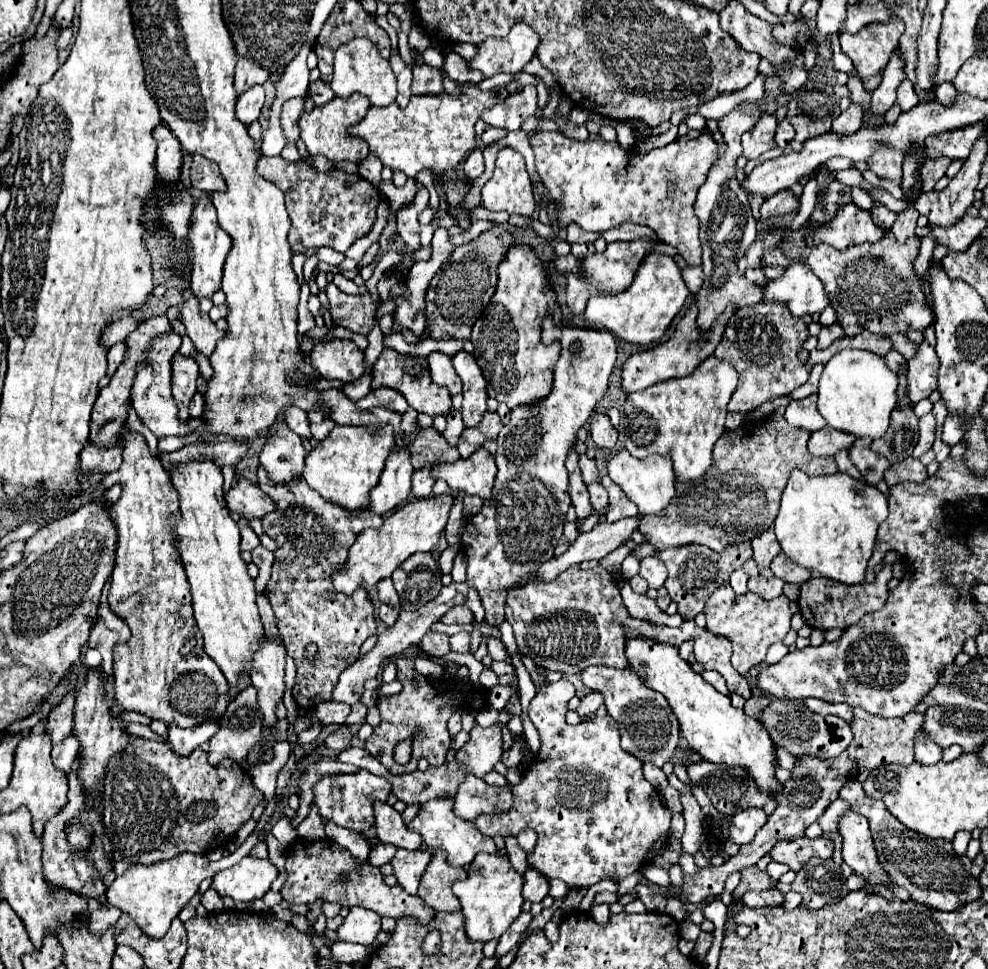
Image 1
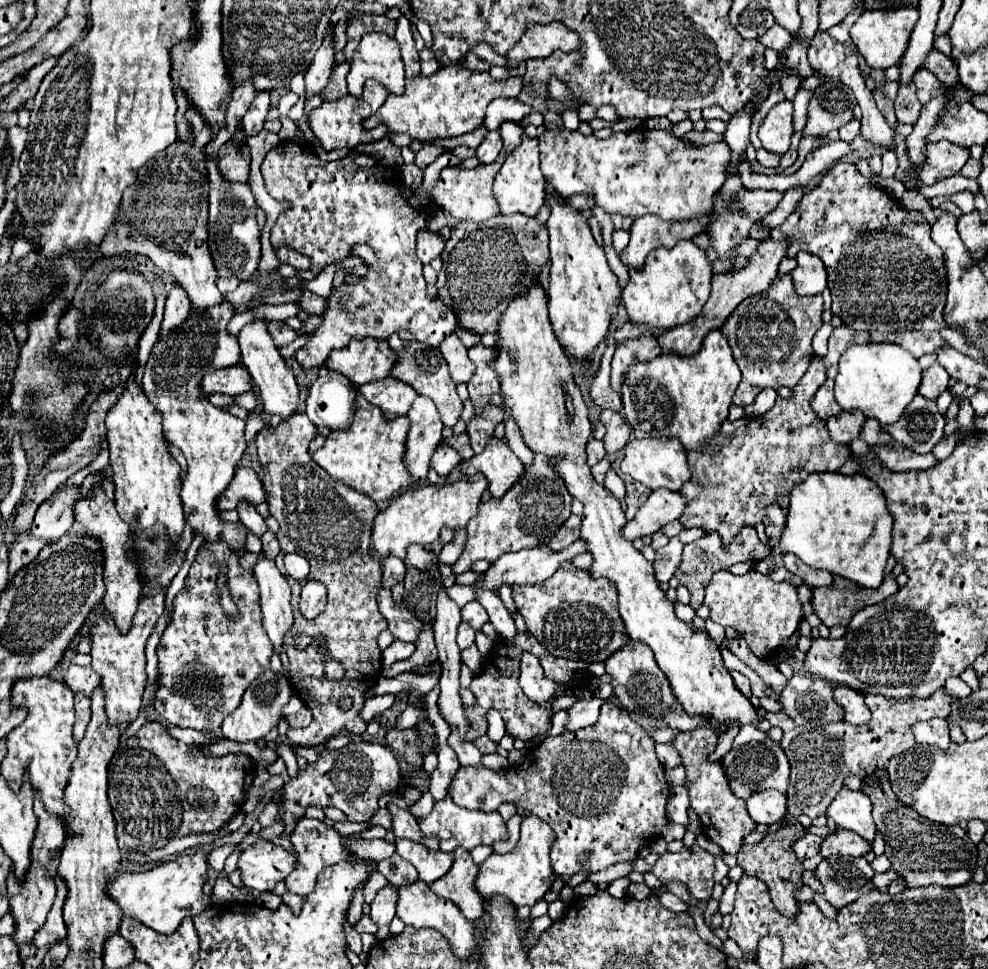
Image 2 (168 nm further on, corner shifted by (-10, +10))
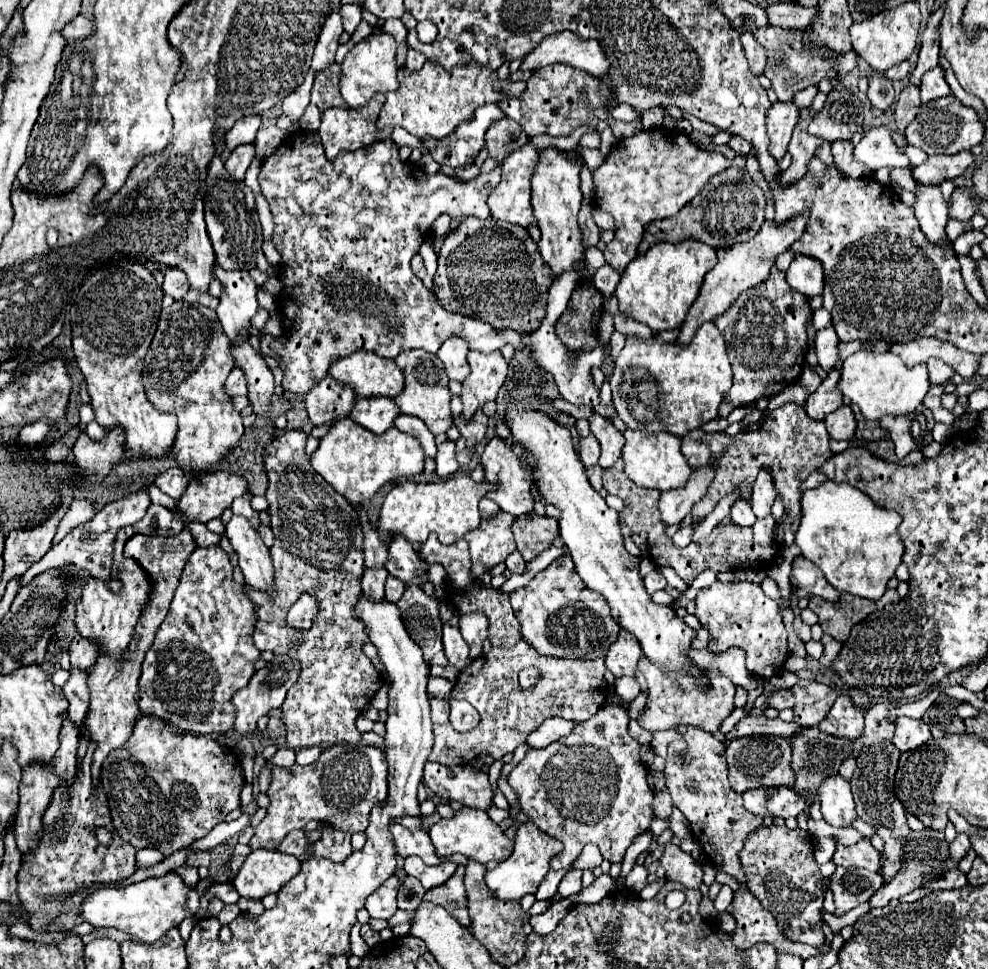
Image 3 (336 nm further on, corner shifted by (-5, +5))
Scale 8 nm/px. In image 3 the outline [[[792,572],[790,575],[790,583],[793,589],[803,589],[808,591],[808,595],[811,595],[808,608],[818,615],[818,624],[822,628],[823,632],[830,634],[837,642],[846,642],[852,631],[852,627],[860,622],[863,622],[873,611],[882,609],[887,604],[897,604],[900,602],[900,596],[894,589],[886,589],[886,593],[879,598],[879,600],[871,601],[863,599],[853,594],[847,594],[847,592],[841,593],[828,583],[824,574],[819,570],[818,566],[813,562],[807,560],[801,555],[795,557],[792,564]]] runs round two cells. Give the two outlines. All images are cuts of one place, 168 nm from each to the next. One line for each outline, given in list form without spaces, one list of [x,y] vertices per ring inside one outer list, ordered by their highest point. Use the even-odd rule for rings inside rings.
[[[801,555],[795,557],[791,570],[790,583],[793,589],[804,588],[808,595],[824,598],[829,602],[838,602],[840,599],[841,592],[828,583],[818,566],[810,560]]]
[[[886,589],[886,593],[875,601],[844,592],[841,593],[838,602],[811,596],[808,608],[818,615],[817,623],[823,632],[843,643],[849,638],[854,625],[863,622],[873,611],[882,609],[887,604],[897,604],[900,599],[895,589]]]

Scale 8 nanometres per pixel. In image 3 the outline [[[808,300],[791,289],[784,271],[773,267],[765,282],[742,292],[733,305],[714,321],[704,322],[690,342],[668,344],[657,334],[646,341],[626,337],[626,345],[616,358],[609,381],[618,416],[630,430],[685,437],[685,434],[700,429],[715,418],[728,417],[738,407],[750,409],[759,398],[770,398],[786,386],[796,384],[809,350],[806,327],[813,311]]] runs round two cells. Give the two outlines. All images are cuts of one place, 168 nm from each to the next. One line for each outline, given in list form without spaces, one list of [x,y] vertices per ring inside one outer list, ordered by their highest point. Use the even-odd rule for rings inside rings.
[[[773,267],[765,282],[760,282],[757,286],[742,292],[724,314],[715,318],[714,325],[724,337],[732,369],[732,386],[725,392],[725,397],[722,397],[718,409],[720,418],[728,417],[738,407],[750,409],[759,398],[770,398],[770,396],[782,392],[786,386],[798,382],[804,369],[806,353],[809,350],[806,343],[806,327],[813,311],[808,300],[807,297],[791,289],[784,271]]]
[[[714,321],[704,322],[690,342],[664,342],[657,334],[643,341],[638,337],[626,337],[626,345],[620,350],[613,365],[610,378],[613,405],[618,416],[630,430],[642,433],[670,433],[675,437],[685,437],[694,429],[719,418],[718,409],[725,392],[732,386],[732,369],[726,343]]]

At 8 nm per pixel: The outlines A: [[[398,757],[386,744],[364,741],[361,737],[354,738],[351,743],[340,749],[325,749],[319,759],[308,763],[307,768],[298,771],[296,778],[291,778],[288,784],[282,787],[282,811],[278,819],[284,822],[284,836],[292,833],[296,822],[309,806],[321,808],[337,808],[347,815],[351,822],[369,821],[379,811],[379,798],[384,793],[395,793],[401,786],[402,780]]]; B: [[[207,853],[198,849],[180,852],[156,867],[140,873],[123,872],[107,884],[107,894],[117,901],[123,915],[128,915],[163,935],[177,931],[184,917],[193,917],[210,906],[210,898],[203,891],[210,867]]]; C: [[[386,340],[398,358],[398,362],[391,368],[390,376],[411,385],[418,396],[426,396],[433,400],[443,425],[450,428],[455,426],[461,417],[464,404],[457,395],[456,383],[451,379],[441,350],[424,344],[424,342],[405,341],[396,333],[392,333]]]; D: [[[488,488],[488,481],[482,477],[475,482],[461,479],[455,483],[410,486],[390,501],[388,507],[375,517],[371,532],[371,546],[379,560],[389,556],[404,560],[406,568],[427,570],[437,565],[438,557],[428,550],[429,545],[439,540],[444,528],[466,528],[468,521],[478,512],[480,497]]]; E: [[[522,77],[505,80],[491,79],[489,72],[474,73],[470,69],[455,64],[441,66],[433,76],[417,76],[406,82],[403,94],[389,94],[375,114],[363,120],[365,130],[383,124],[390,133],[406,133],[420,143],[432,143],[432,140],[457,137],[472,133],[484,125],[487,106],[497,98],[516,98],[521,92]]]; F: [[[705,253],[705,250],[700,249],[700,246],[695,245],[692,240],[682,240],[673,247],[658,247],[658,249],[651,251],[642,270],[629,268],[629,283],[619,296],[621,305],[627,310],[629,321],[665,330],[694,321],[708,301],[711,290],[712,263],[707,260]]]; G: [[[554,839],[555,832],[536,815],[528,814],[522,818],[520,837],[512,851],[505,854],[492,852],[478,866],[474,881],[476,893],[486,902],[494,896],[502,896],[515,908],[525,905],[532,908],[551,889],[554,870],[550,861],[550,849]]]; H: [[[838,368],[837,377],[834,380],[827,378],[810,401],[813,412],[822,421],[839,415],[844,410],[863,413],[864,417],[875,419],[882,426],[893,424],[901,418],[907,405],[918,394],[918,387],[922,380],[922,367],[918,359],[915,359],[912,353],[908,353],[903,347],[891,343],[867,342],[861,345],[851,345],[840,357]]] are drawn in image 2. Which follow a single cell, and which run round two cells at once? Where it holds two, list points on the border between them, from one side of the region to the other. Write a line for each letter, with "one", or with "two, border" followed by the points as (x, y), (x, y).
A: one
B: one
C: one
D: two, border (427, 548), (419, 544), (412, 544), (406, 550), (404, 560)
E: one
F: one
G: one
H: two, border (834, 380), (834, 400), (841, 410)

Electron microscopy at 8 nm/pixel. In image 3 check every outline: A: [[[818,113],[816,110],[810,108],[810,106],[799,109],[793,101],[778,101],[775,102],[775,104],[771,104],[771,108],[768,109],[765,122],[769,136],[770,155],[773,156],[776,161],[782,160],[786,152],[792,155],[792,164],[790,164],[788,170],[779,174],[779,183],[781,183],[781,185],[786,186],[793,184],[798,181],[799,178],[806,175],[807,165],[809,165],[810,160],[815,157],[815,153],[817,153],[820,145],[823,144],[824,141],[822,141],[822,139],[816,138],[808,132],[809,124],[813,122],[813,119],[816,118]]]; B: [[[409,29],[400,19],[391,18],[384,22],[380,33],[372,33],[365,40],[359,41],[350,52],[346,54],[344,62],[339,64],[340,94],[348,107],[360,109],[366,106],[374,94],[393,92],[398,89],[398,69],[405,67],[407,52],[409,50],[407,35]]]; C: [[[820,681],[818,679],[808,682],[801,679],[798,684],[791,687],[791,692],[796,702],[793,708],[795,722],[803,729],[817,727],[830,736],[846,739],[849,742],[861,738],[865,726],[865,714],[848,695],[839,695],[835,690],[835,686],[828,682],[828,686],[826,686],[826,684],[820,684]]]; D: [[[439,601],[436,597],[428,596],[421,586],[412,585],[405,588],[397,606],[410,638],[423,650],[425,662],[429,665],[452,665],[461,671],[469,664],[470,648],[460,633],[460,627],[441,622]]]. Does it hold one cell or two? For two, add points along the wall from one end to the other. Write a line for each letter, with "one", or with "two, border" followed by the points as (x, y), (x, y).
A: two, border (800, 109), (797, 123), (789, 139), (788, 151)
B: two, border (382, 30), (394, 40), (396, 46), (395, 63), (399, 68)
C: two, border (839, 695), (829, 711), (817, 727)
D: two, border (443, 623), (441, 635), (442, 648), (449, 664)

